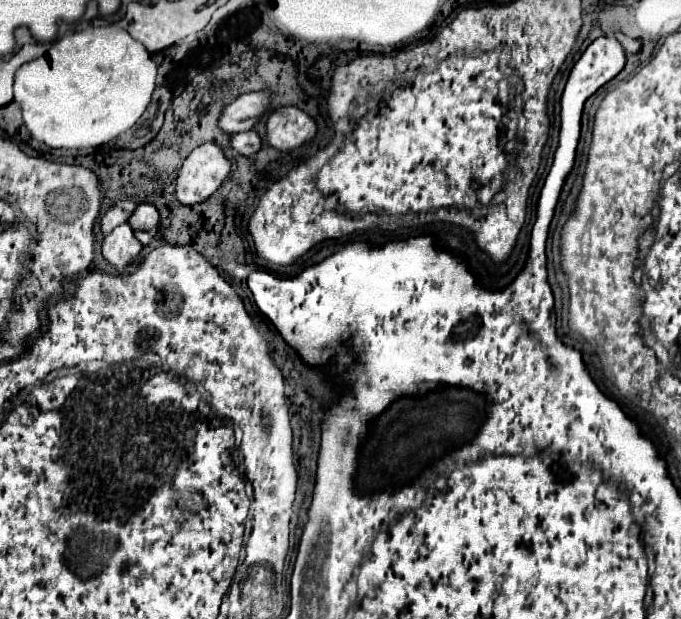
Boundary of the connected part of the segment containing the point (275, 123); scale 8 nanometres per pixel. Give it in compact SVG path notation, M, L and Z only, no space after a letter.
M280 107L270 111L266 119L266 133L268 145L280 151L292 151L316 137L318 123L298 107Z

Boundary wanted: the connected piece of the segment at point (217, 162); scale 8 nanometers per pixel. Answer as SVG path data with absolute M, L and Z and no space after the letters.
M218 143L196 147L184 161L176 179L176 197L184 205L206 201L228 179L232 161L224 155Z

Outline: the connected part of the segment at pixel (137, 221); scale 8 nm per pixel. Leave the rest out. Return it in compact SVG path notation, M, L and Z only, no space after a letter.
M142 203L138 205L138 209L132 213L132 217L128 219L130 227L134 229L134 235L138 237L138 241L142 245L148 245L156 233L158 233L158 227L160 227L160 213L154 205L150 203Z

